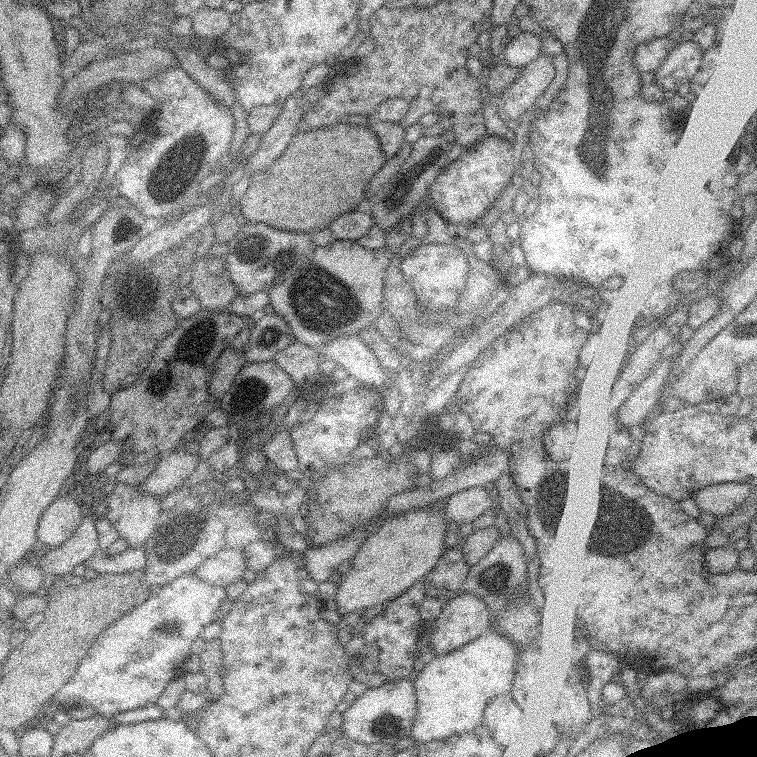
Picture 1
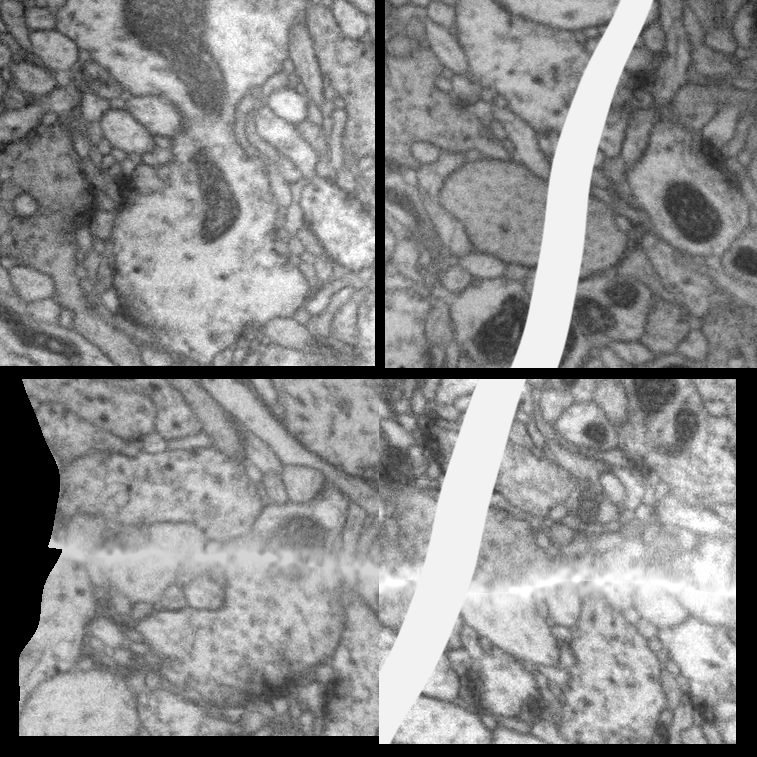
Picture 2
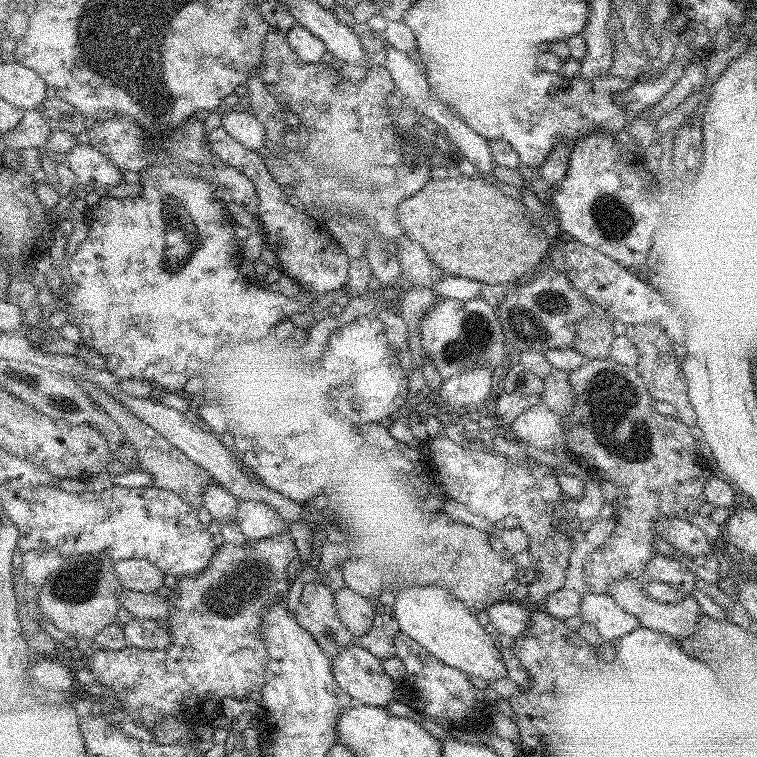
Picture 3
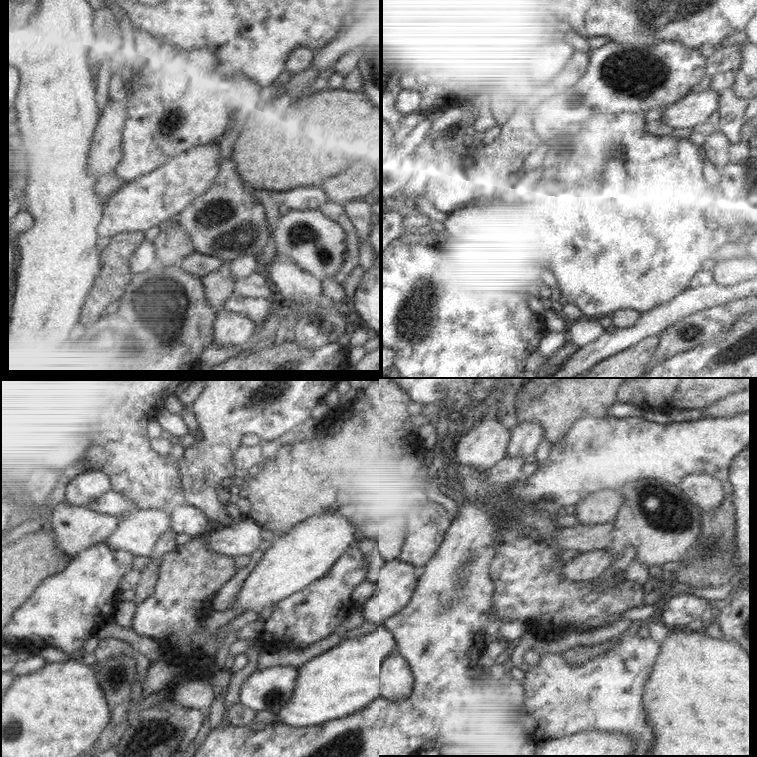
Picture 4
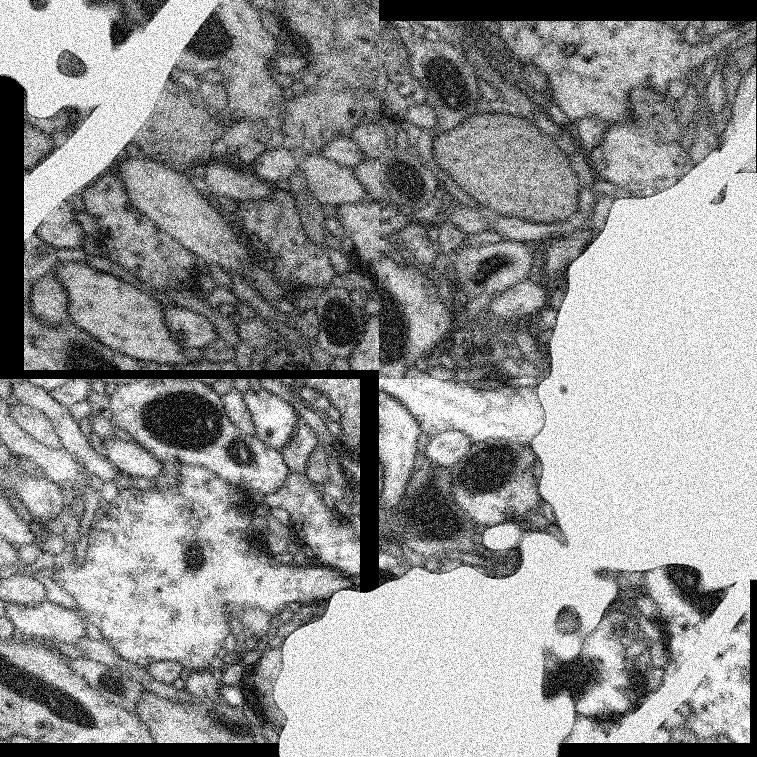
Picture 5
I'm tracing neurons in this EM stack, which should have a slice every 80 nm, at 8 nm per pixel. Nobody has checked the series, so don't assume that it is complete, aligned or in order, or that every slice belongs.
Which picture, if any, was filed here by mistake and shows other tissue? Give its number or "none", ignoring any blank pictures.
none

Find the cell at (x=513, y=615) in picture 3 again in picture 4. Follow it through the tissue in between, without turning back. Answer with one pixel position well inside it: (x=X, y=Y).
(x=242, y=538)

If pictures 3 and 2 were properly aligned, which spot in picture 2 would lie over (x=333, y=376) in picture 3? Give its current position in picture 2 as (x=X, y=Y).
(x=361, y=352)

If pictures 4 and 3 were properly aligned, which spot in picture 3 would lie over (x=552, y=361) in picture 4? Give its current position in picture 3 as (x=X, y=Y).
(x=213, y=435)

